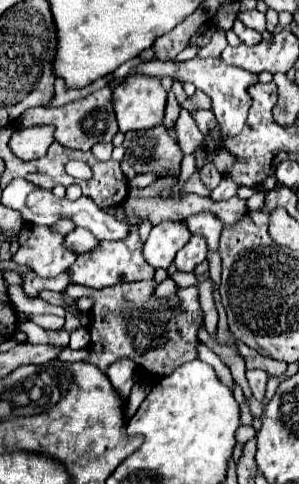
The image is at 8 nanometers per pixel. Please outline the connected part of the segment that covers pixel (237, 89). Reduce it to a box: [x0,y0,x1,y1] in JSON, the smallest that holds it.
[132,57,258,137]

